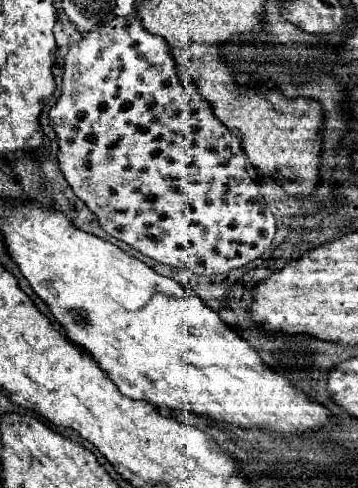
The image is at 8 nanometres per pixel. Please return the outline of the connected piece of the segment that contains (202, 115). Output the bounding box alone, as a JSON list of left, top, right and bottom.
[50,16,276,276]

